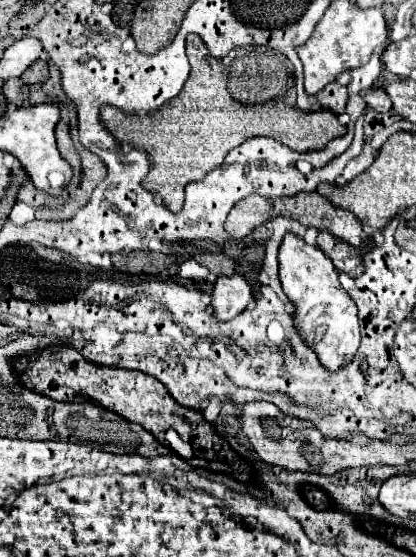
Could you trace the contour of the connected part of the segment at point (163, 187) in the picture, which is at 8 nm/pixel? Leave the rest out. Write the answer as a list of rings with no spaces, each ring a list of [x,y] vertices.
[[[218,69],[218,77],[206,77],[206,73],[188,77],[182,91],[154,113],[126,115],[114,107],[102,107],[100,121],[116,143],[126,143],[148,155],[150,171],[142,187],[160,195],[172,213],[182,209],[184,187],[188,183],[200,181],[210,169],[224,161],[230,149],[250,137],[272,137],[298,153],[306,153],[324,149],[328,141],[346,133],[346,127],[340,125],[330,111],[300,111],[296,107],[296,89],[290,89],[290,93],[230,93],[222,69]]]

